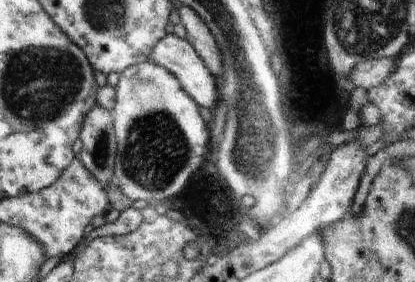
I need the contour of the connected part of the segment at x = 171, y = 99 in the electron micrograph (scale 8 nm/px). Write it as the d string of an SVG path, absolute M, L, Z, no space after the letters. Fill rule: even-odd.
M147 59L142 63L127 67L115 89L116 105L111 109L117 150L114 160L113 182L132 201L149 201L156 204L177 197L190 181L192 173L202 165L208 151L210 133L200 117L198 104L186 93L176 76L161 65Z

